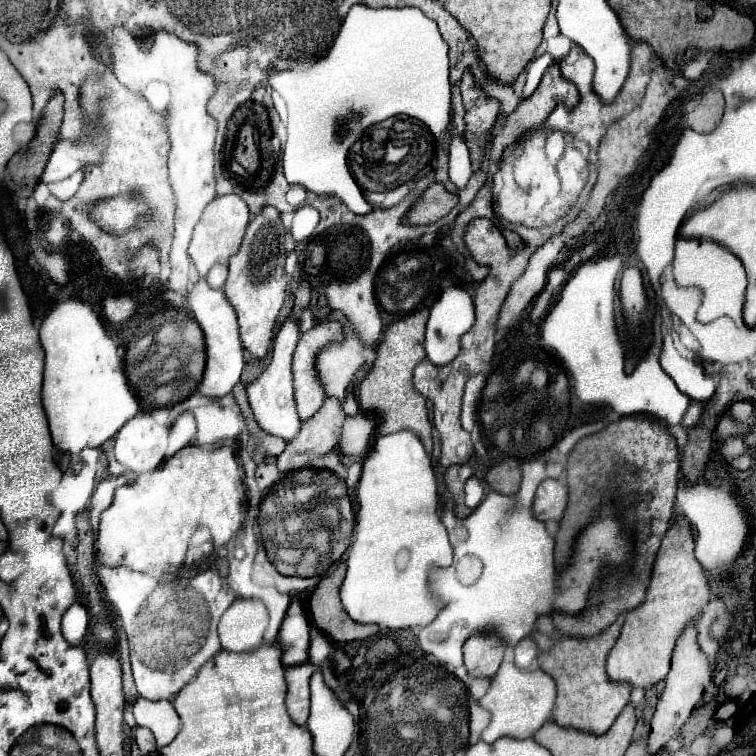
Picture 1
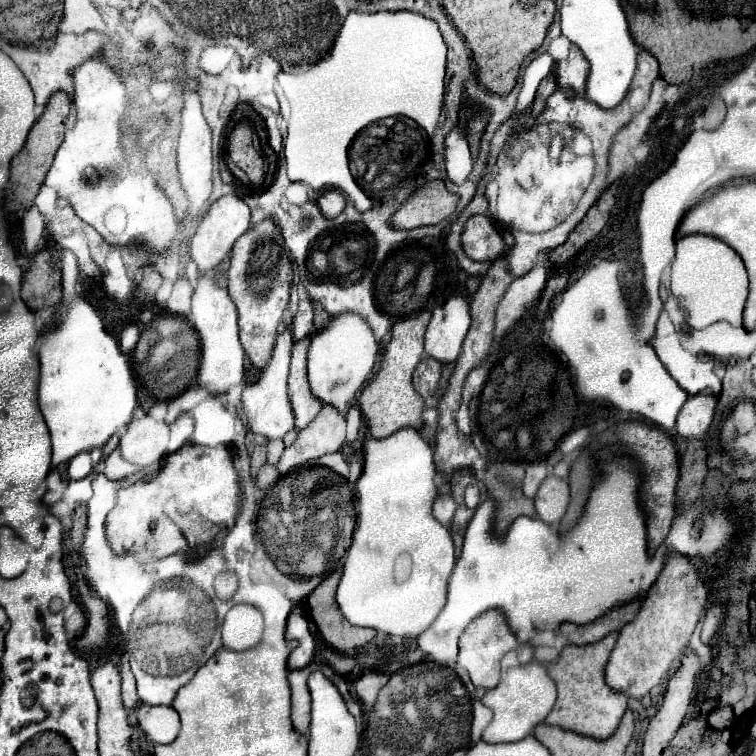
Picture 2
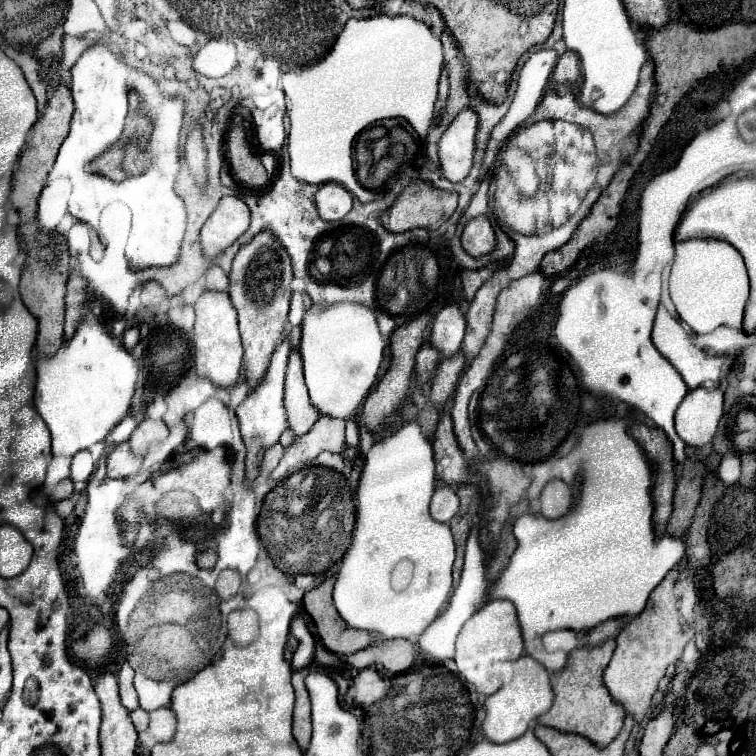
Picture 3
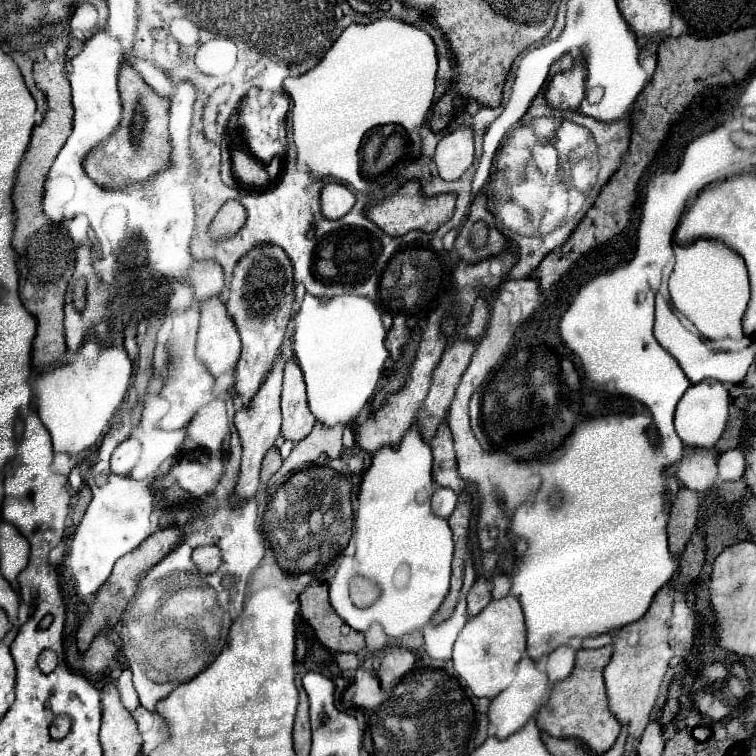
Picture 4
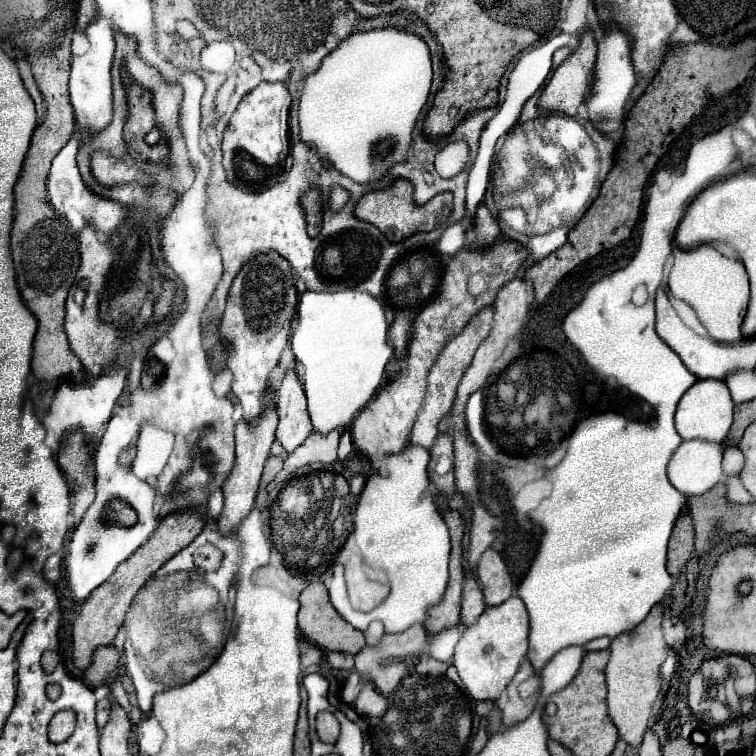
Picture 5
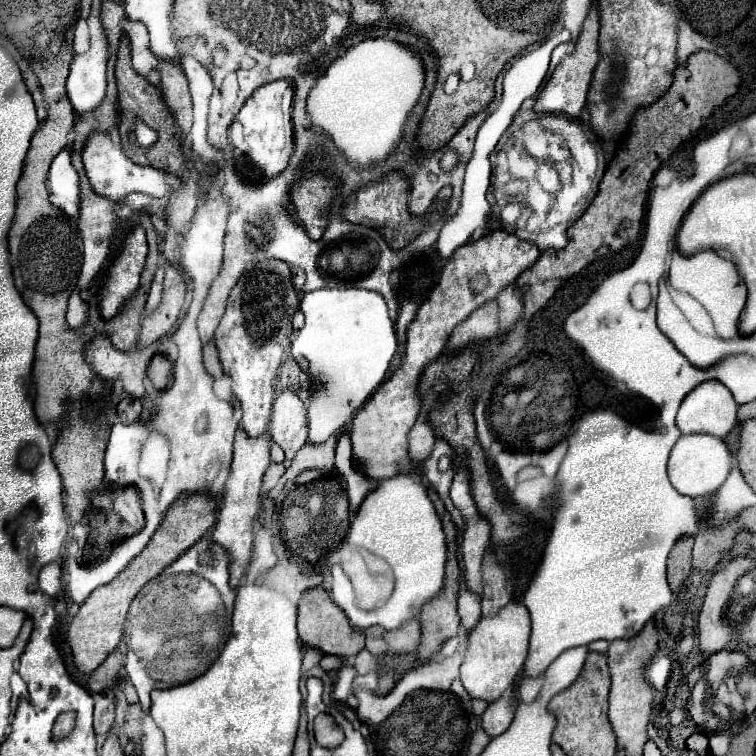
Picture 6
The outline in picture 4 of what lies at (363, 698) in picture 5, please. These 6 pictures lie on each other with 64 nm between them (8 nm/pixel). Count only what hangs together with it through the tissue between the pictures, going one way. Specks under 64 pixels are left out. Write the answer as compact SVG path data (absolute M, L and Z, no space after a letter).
M360 666L356 670L356 678L354 678L354 686L356 686L356 694L354 694L354 704L360 710L378 710L380 704L386 698L386 692L380 688L378 678L374 676L374 672L370 668Z

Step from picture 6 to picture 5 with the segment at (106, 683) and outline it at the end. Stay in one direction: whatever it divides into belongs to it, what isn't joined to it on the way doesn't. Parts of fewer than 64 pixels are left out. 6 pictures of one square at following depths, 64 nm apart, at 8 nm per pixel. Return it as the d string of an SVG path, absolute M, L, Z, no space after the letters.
M102 646L96 650L94 654L94 662L88 670L80 672L82 680L90 686L90 688L98 688L102 686L118 668L118 660L120 660L120 652L114 646Z

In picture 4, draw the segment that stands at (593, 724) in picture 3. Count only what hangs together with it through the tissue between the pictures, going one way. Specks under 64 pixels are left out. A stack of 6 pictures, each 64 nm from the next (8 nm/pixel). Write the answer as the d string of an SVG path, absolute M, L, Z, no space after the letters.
M612 646L598 650L578 650L574 672L552 688L546 706L542 706L538 712L536 720L540 730L548 732L554 738L578 738L582 740L580 746L584 746L590 754L604 754L612 748L620 734L620 724L608 710L608 698L602 678L604 666L610 662L610 656Z

